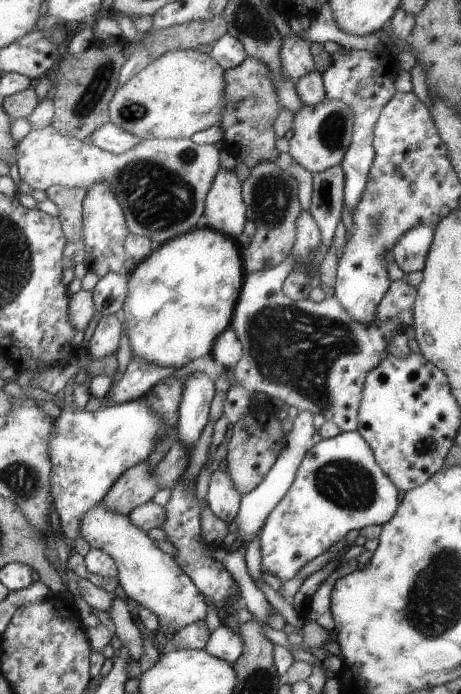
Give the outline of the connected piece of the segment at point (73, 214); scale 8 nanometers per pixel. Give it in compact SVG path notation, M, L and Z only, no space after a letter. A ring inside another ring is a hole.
M56 185L44 190L47 197L59 210L61 230L67 242L82 238L82 202L85 188L63 188Z

